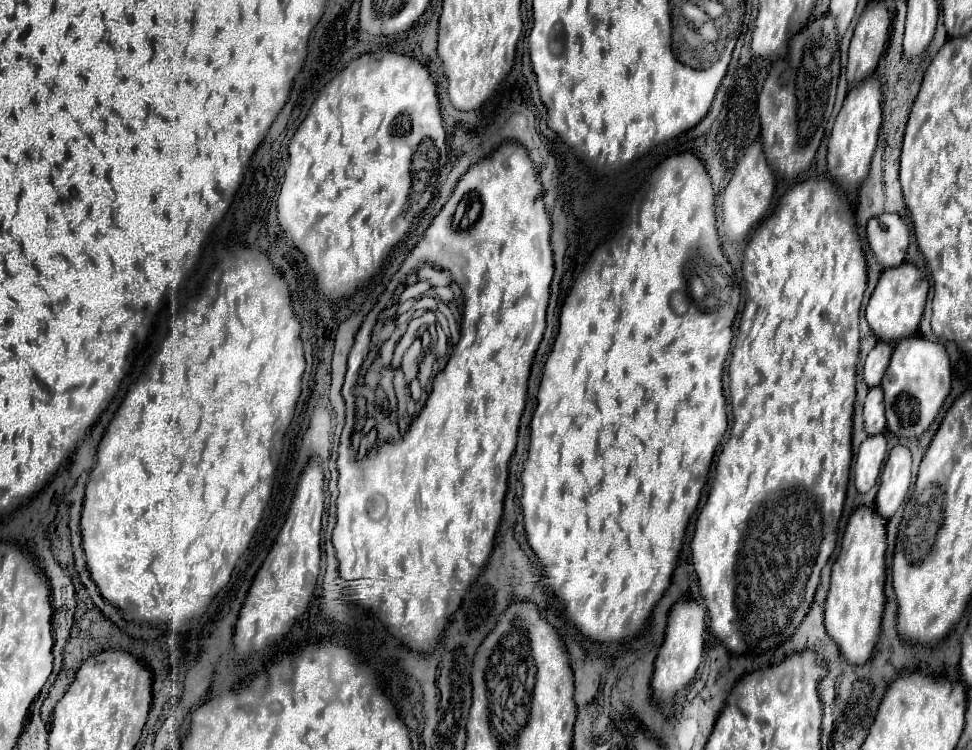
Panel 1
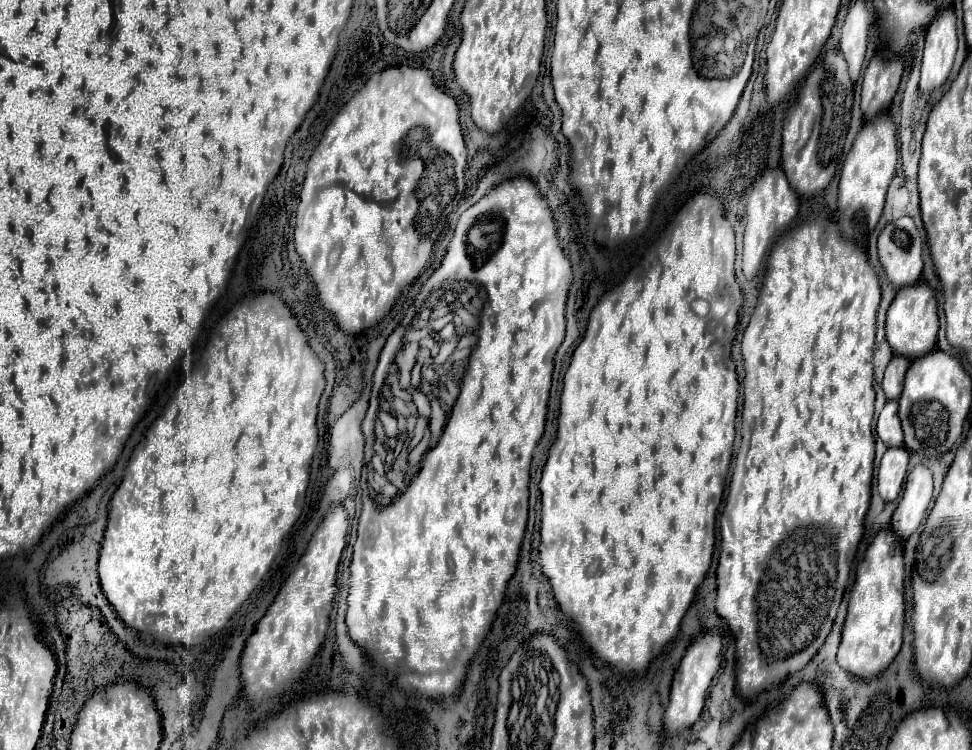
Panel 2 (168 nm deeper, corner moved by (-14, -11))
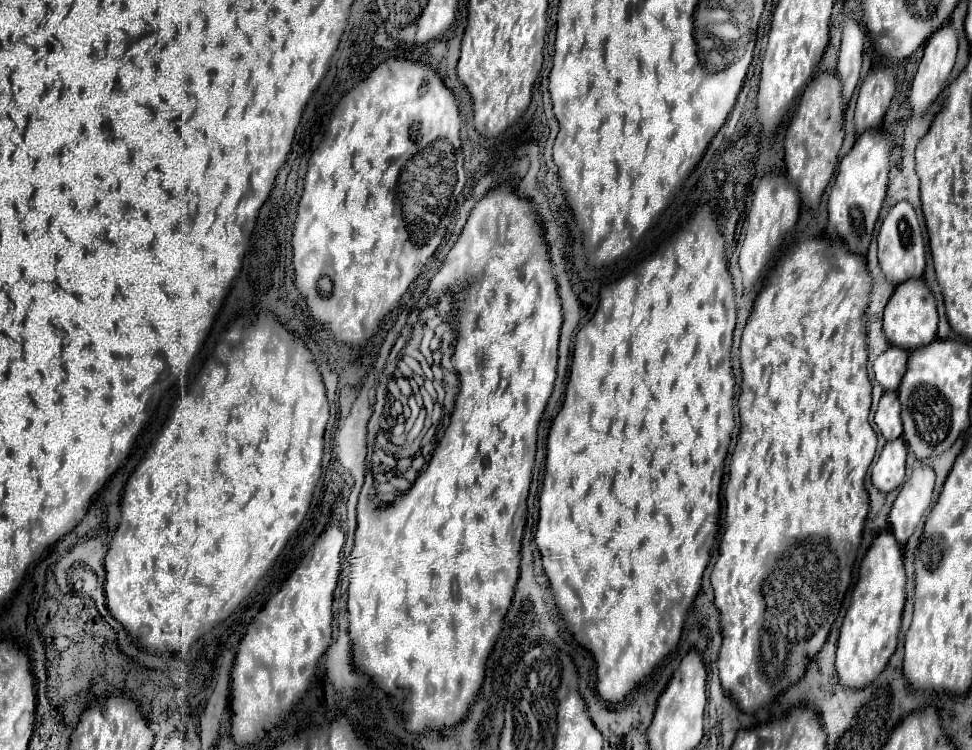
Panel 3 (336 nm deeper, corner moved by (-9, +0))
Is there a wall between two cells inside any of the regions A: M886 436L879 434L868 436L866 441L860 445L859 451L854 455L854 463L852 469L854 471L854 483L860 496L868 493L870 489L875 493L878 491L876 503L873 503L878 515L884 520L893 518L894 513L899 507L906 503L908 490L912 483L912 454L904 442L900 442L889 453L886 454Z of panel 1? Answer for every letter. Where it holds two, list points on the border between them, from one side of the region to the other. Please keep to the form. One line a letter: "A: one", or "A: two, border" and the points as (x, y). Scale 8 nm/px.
A: two, border (887, 455), (880, 470), (875, 489)

